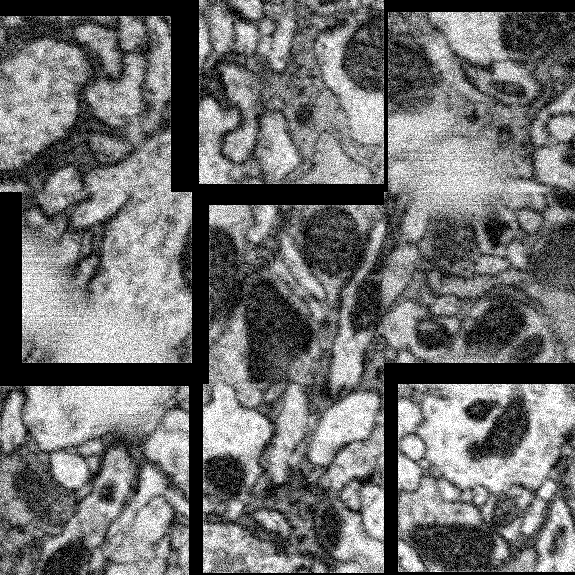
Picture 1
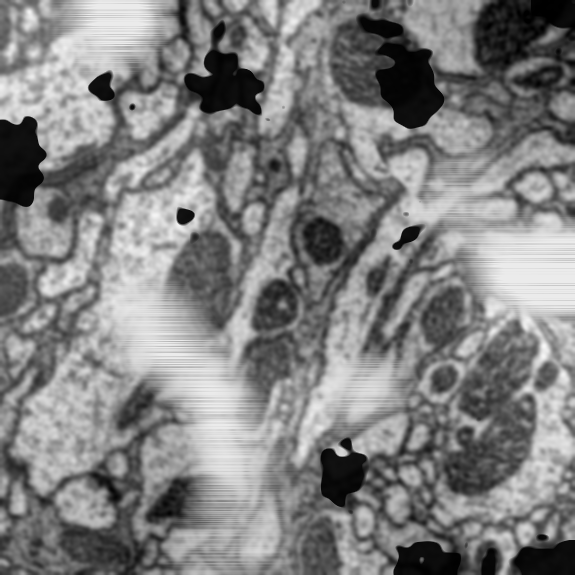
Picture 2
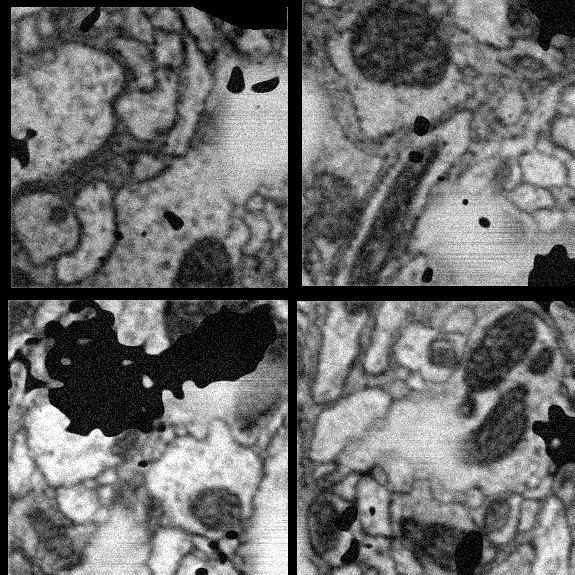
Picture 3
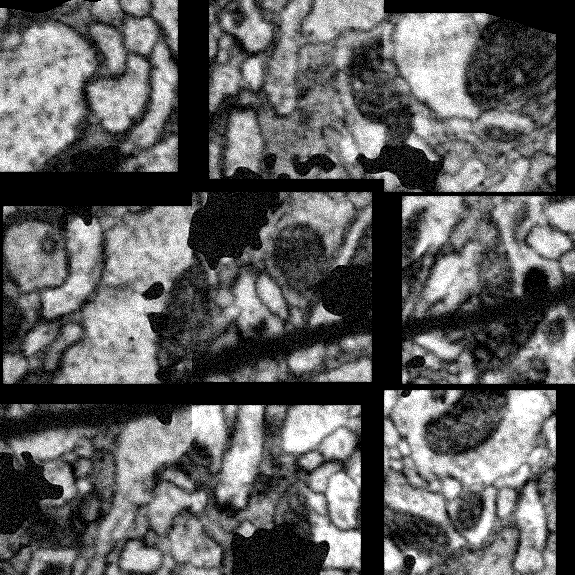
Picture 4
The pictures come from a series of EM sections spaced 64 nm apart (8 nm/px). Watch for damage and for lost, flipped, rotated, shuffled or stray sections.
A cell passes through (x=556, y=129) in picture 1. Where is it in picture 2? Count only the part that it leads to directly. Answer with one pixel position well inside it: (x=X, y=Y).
(x=565, y=106)

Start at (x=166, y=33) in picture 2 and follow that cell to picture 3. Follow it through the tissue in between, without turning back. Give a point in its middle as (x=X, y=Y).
(x=168, y=19)

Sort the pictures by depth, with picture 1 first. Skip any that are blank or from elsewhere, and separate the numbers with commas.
1, 3, 4, 2

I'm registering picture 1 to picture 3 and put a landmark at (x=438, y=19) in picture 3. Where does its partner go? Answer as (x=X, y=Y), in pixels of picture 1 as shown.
(x=428, y=51)

